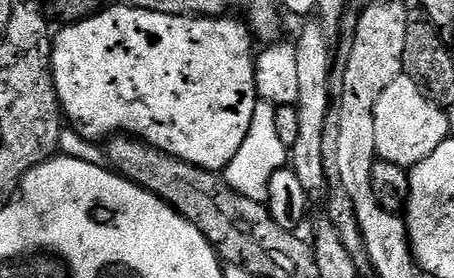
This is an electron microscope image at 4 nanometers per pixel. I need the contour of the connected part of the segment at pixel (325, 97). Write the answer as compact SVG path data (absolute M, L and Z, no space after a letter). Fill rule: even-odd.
M321 23L306 24L299 34L298 40L294 44L297 57L297 73L300 85L299 100L297 110L300 114L300 131L296 138L296 146L288 149L288 160L292 165L296 178L300 178L300 186L304 186L307 197L314 198L327 191L328 181L326 171L324 170L324 130L326 129L326 120L332 115L332 96L330 100L330 44L326 41L328 36L327 29L323 28Z

